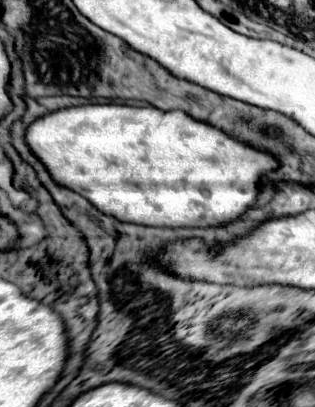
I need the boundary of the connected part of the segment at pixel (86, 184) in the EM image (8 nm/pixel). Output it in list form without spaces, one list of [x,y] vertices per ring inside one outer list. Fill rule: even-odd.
[[[86,104],[86,106],[70,106],[70,108],[60,108],[54,112],[48,112],[40,118],[36,118],[28,128],[26,128],[26,144],[30,152],[46,166],[48,174],[56,184],[62,184],[64,188],[70,188],[90,200],[100,212],[106,212],[118,220],[126,222],[136,222],[144,226],[160,226],[160,228],[178,228],[178,226],[222,226],[232,220],[236,220],[258,196],[258,180],[266,170],[276,168],[276,160],[270,154],[258,152],[232,136],[224,136],[224,132],[218,132],[216,128],[210,128],[208,124],[202,124],[184,112],[162,112],[154,106],[116,106],[116,104]]]

